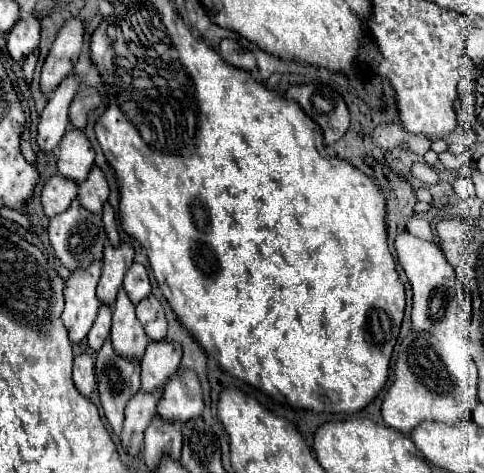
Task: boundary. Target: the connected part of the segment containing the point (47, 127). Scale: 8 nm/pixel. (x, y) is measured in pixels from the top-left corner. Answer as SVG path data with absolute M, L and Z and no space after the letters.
M67 77L55 93L51 93L41 117L39 117L39 127L37 127L37 147L43 153L53 153L53 149L59 145L61 137L65 135L69 127L67 119L67 109L69 103L79 87L79 81L75 77Z

